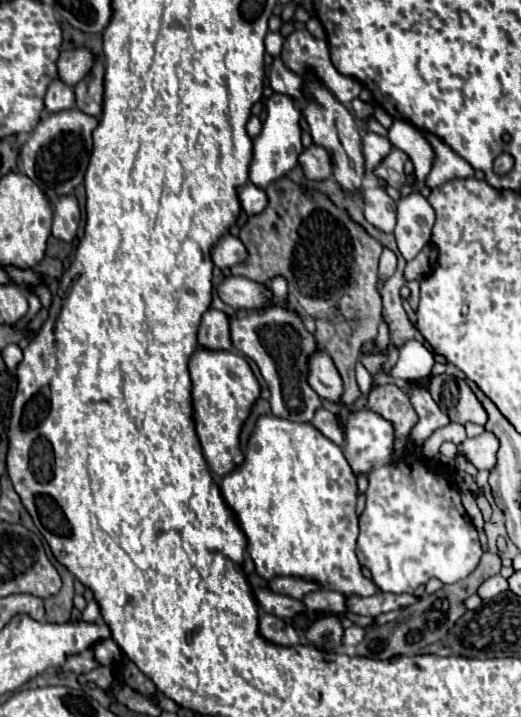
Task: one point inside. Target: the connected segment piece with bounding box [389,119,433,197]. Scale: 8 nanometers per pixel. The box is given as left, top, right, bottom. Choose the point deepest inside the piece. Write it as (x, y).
(403, 135)

